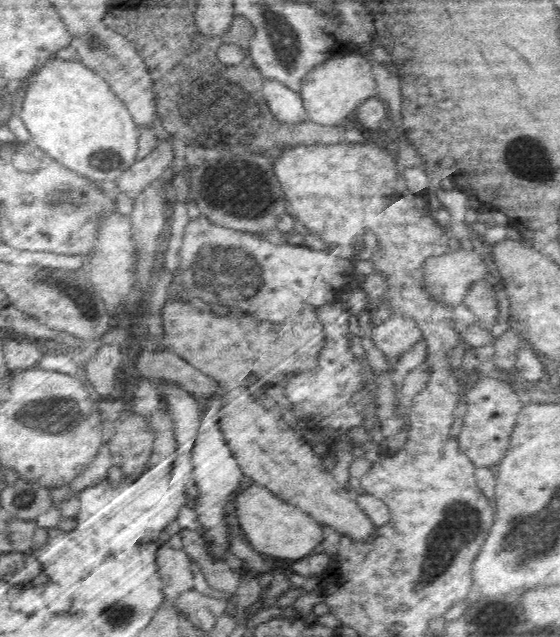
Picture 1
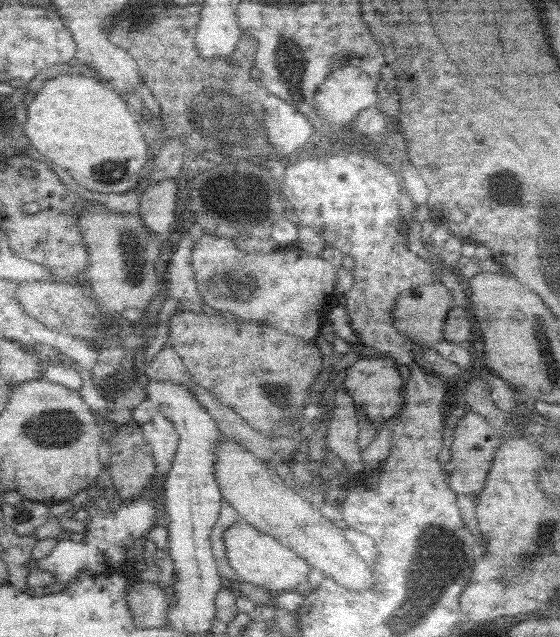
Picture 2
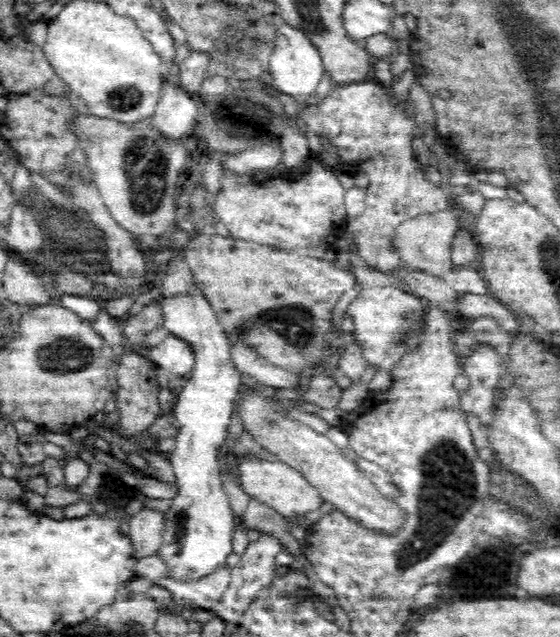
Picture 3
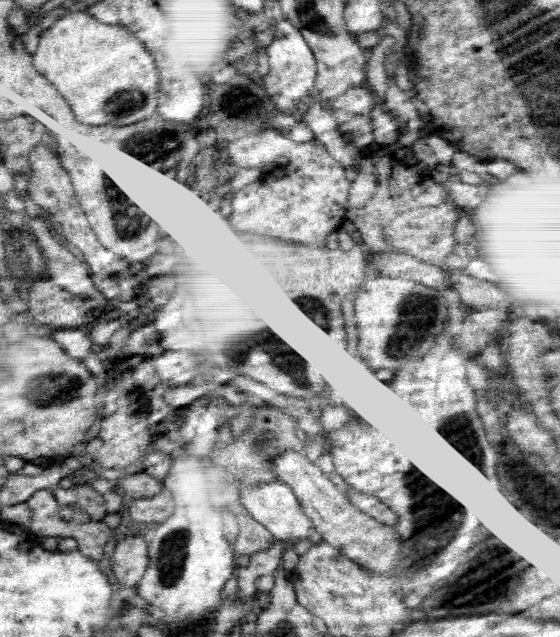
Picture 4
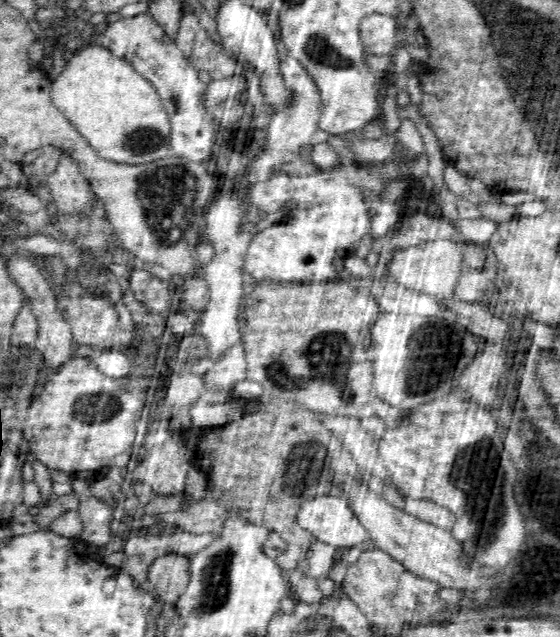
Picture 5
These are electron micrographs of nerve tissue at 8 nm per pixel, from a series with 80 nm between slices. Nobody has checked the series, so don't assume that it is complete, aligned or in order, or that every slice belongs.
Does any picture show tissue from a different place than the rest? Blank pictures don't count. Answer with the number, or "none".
none

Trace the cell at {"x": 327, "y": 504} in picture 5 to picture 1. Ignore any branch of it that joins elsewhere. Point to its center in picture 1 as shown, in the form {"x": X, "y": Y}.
{"x": 275, "y": 528}

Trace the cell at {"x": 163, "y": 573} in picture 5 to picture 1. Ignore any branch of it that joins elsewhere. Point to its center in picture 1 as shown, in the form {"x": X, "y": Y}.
{"x": 173, "y": 566}

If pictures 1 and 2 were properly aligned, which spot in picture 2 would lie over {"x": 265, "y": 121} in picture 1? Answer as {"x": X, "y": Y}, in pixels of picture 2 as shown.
{"x": 268, "y": 134}

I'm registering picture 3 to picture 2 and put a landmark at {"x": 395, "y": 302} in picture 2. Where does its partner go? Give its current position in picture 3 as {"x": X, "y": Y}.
{"x": 408, "y": 231}

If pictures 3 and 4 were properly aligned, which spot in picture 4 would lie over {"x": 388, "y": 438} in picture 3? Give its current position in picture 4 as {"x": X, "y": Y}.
{"x": 375, "y": 462}

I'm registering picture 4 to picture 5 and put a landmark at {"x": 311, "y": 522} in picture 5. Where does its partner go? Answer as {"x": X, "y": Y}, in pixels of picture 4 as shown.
{"x": 265, "y": 509}

